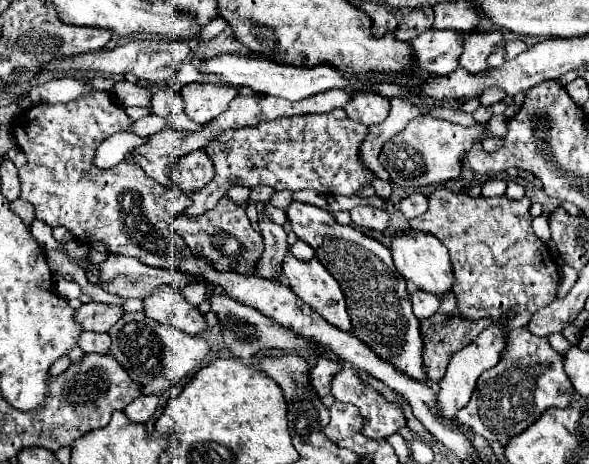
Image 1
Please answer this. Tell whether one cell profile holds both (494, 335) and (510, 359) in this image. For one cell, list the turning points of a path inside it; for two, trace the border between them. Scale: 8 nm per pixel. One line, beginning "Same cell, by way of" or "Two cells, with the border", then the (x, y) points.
Two cells, with the border (455, 417), (456, 413), (470, 402), (480, 375), (499, 363), (500, 355), (507, 345), (508, 335)

